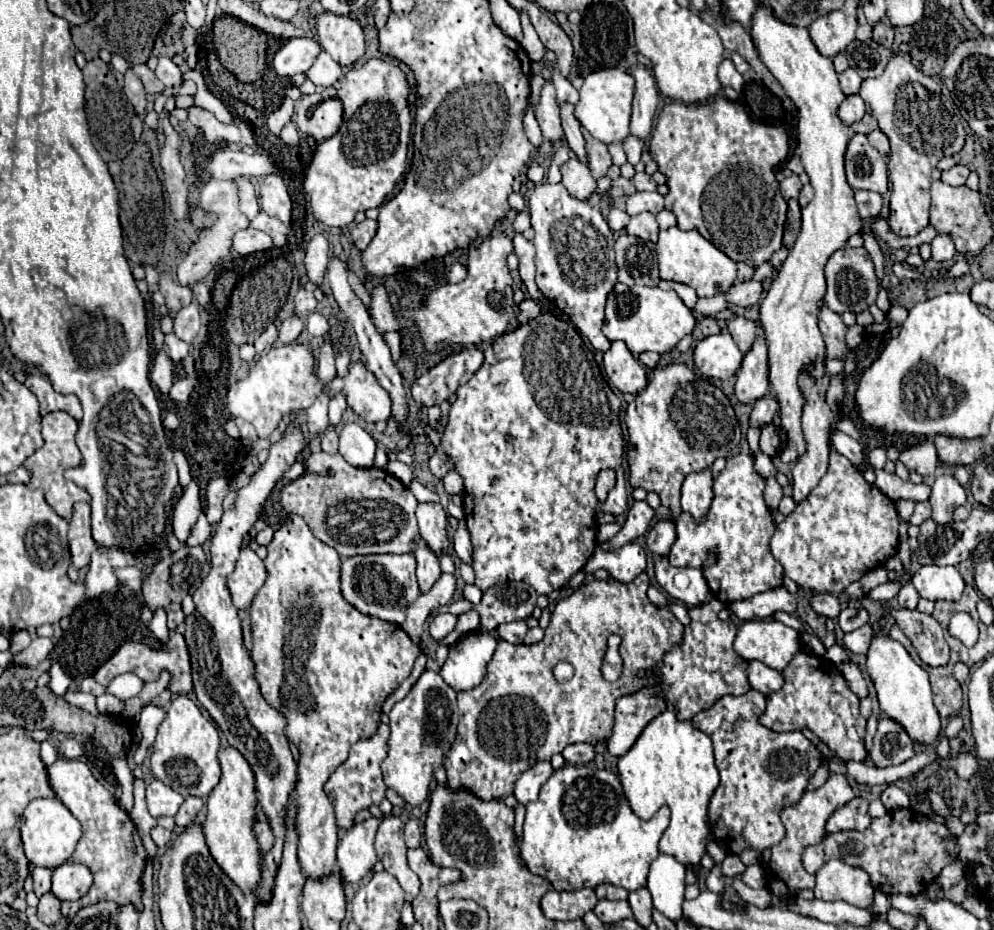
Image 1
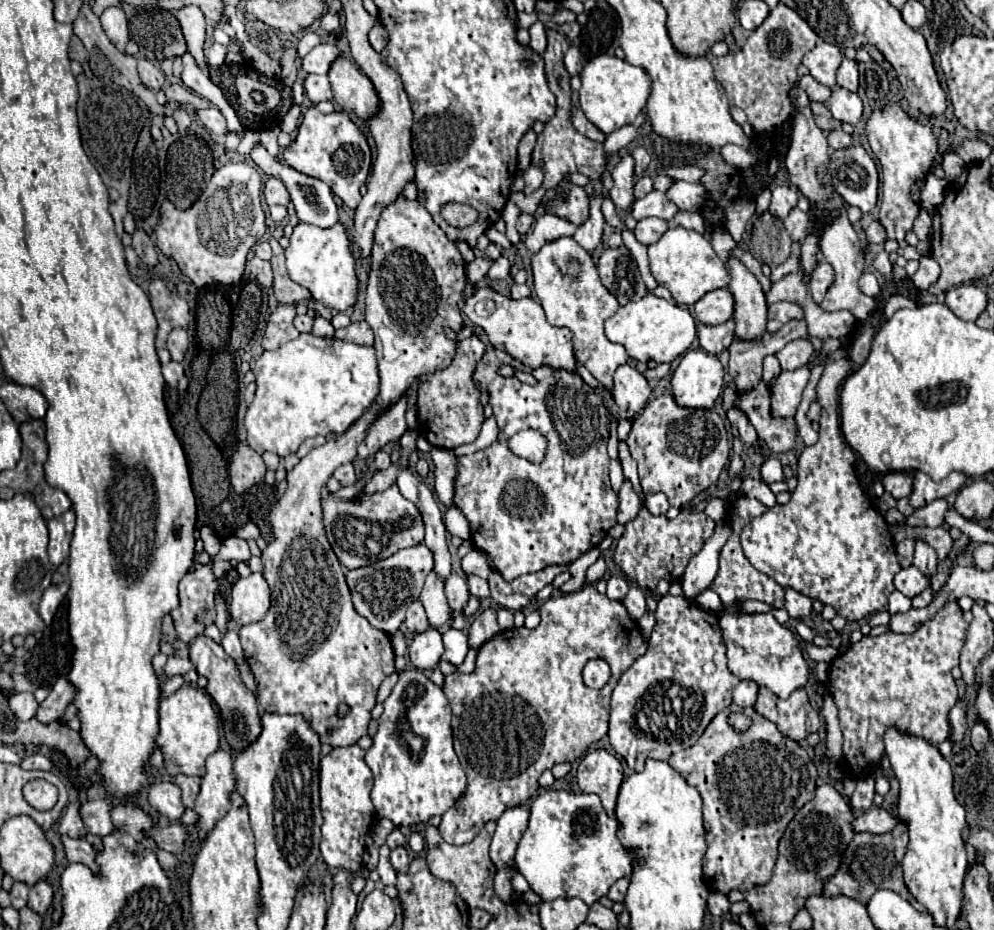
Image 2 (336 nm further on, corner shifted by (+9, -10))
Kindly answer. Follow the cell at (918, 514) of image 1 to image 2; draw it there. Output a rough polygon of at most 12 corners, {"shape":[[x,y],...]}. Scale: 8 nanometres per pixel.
{"shape":[[935,499],[907,517],[907,525],[941,527],[947,499]]}

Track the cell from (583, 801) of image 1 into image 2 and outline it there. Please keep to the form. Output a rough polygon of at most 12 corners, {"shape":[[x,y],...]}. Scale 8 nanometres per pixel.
{"shape":[[595,795],[531,801],[515,867],[593,905],[633,855]]}

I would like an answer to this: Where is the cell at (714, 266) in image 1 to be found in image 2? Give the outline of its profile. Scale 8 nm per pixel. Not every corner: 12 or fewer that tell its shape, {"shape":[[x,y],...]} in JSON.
{"shape":[[685,227],[649,245],[655,281],[679,305],[727,287],[709,239]]}

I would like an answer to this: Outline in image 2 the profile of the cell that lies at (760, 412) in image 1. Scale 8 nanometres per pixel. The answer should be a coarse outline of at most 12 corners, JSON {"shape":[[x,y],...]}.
{"shape":[[809,339],[789,341],[777,353],[783,371],[807,365]]}

